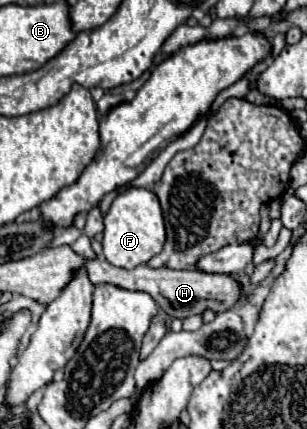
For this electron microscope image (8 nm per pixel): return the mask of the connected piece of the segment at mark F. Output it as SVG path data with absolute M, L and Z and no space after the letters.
M129 189L117 195L103 223L103 253L105 259L115 267L133 269L137 265L145 265L165 245L165 221L159 207L159 199L149 189Z

